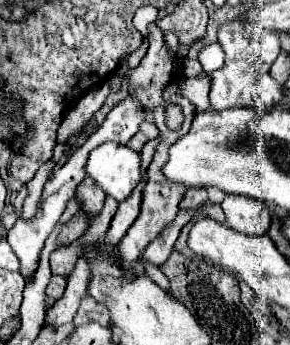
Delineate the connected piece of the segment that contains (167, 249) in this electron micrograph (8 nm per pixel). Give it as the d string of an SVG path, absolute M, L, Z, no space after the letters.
M181 211L181 213L175 217L175 221L173 221L171 225L167 225L155 241L149 243L149 247L143 251L139 263L131 269L135 277L145 275L145 265L147 265L147 263L151 263L151 265L155 265L155 267L161 267L161 265L169 259L169 255L171 255L171 251L173 251L173 245L175 245L177 237L179 237L183 225L189 223L189 221L193 219L193 215L195 215L195 211Z

